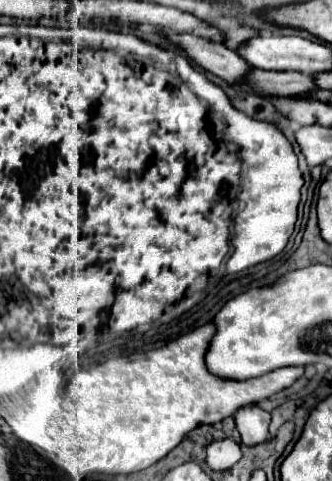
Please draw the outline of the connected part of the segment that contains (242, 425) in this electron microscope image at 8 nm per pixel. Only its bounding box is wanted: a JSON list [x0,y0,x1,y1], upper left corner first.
[235,406,271,446]

